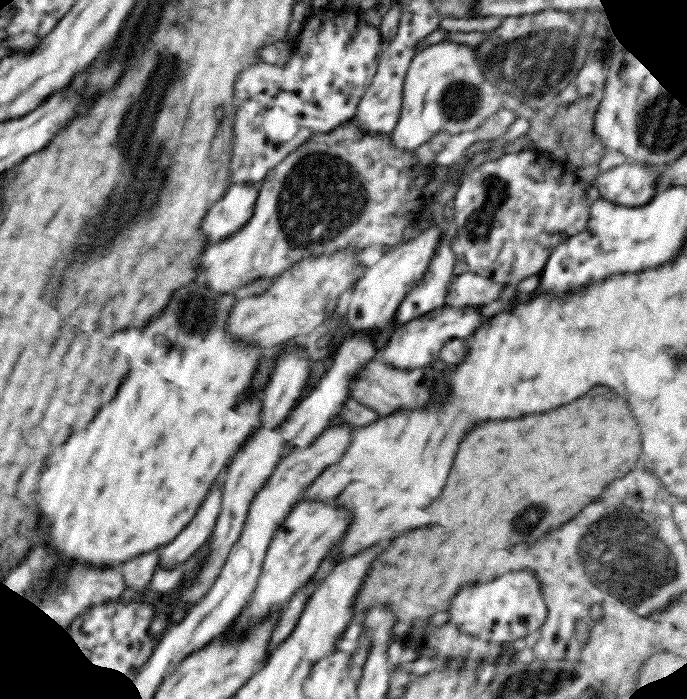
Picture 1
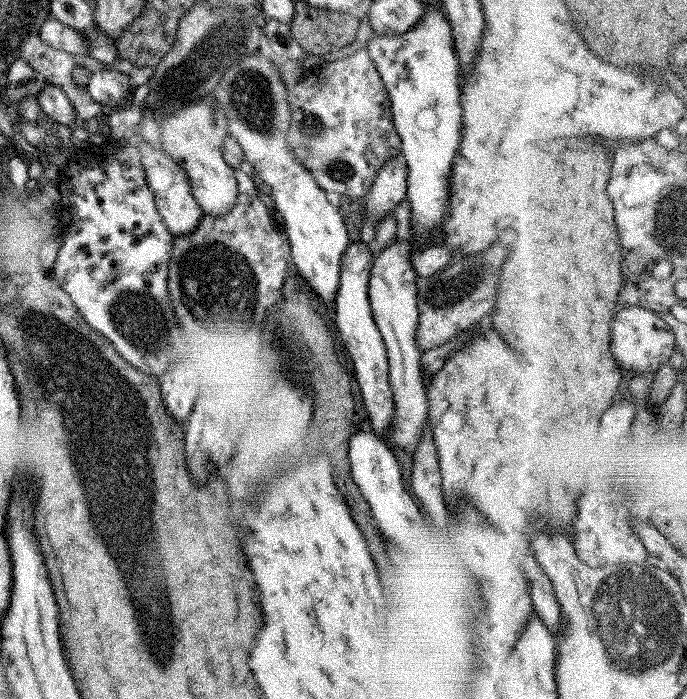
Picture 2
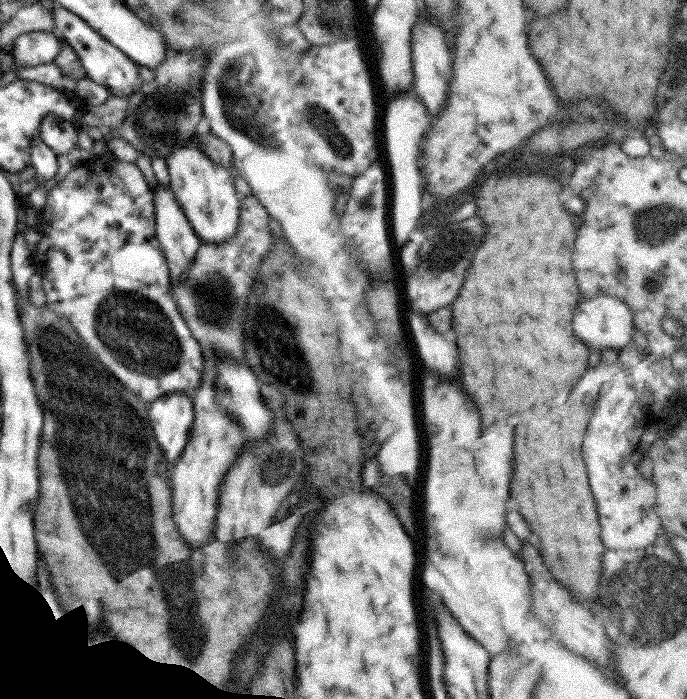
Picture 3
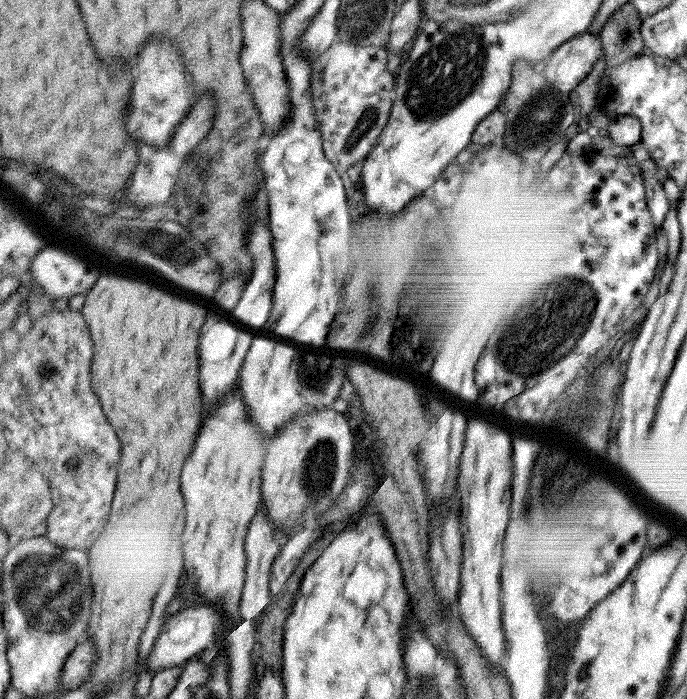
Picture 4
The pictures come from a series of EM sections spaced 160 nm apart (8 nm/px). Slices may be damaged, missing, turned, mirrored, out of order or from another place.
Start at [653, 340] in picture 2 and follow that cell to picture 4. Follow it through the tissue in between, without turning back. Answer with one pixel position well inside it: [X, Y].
[61, 271]

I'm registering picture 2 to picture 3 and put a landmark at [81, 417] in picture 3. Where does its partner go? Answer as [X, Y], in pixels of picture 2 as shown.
[85, 408]

